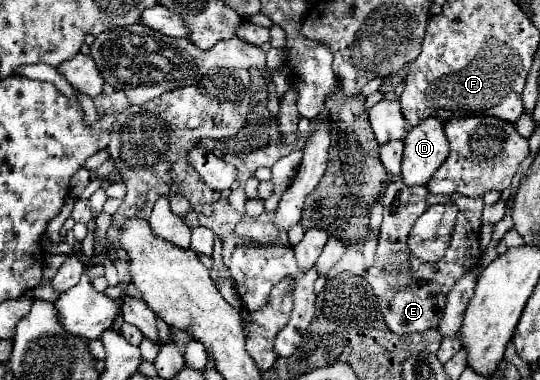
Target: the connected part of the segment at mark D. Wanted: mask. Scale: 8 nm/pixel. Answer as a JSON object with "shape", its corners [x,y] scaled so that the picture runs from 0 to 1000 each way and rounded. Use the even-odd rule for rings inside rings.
{"shape":[[[791,311],[761,337],[748,363],[743,474],[754,489],[787,489],[831,411],[831,374],[820,358],[820,321]]]}

